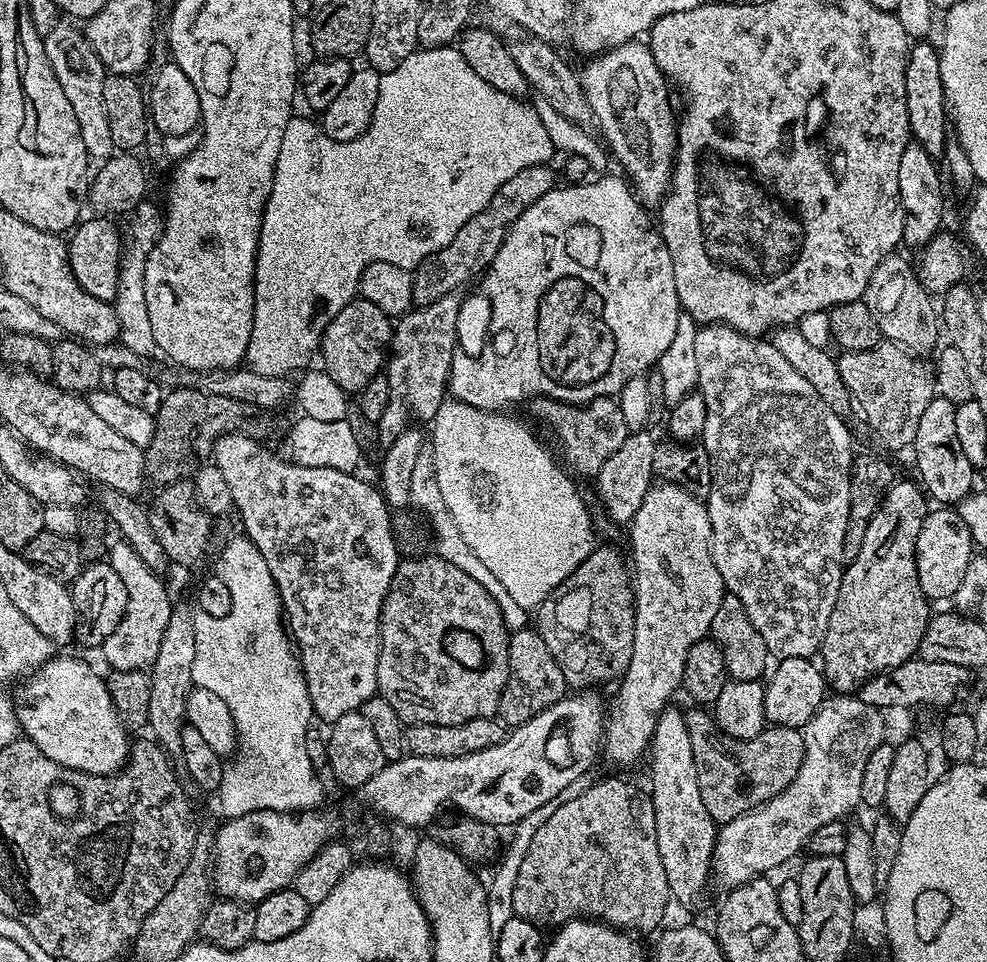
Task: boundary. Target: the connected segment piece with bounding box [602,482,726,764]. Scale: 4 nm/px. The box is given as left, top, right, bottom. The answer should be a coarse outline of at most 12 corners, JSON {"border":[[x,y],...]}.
{"border":[[653,483],[634,518],[630,666],[603,755],[645,755],[726,591],[707,503]]}

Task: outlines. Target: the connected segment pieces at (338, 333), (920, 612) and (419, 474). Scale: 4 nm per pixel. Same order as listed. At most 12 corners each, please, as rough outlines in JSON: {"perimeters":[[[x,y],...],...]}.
{"perimeters":[[[351,300],[320,339],[322,368],[359,394],[386,368],[393,321]],[[900,478],[848,562],[818,653],[855,693],[919,653],[930,508]],[[420,452],[411,507],[428,516],[436,554],[469,574],[498,602],[510,632],[526,628],[527,609],[462,538],[438,487],[432,456]]]}

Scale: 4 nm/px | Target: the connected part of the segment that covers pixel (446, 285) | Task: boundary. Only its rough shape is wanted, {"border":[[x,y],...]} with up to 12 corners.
{"border":[[548,164],[518,170],[412,272],[430,306],[491,268],[513,222],[557,187]]}

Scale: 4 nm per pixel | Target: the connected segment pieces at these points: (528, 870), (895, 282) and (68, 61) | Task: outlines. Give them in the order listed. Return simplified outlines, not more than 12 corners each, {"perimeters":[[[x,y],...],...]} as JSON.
{"perimeters":[[[578,791],[534,835],[515,915],[648,932],[670,893],[649,793]],[[888,255],[862,299],[885,341],[937,347],[938,312],[913,261]],[[75,23],[44,37],[93,161],[118,148],[102,102],[106,69]]]}

